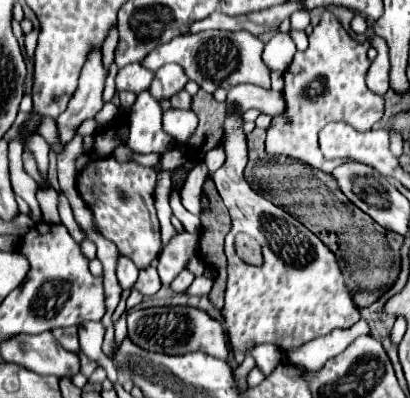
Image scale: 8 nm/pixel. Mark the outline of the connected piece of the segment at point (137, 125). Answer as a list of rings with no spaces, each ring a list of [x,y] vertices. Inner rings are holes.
[[[148,90],[138,94],[138,100],[130,110],[128,122],[130,122],[128,146],[134,152],[148,154],[148,152],[166,152],[174,148],[176,140],[162,130],[162,108]]]

